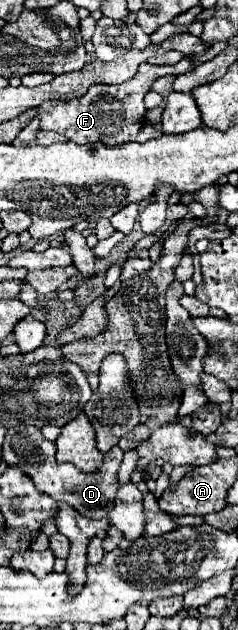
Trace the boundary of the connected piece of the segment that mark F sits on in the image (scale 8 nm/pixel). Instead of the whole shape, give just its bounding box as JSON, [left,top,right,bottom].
[37,56,193,146]

